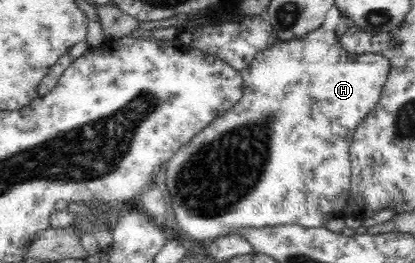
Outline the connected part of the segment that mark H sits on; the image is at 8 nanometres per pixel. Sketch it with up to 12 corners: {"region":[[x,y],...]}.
{"region":[[277,41],[165,167],[202,247],[323,227],[390,71]]}

